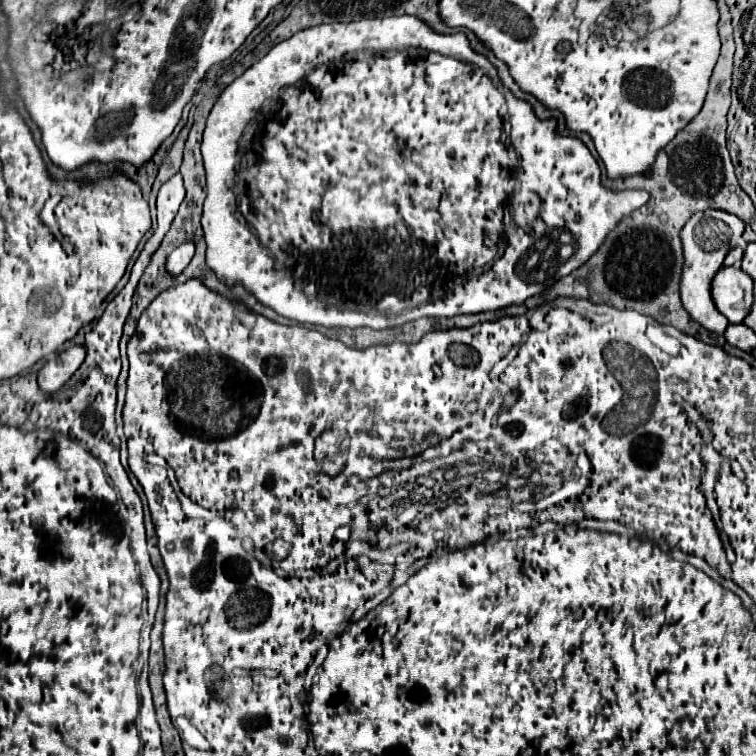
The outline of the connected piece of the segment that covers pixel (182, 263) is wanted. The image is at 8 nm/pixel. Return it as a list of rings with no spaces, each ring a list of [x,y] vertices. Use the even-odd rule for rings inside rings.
[[[187,242],[187,244],[177,246],[173,250],[173,254],[167,256],[167,262],[165,262],[165,270],[169,272],[169,276],[179,276],[187,268],[187,264],[191,262],[193,254],[195,254],[193,242]]]

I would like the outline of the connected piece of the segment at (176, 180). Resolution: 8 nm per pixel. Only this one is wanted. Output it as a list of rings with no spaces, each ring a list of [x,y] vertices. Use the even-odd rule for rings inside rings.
[[[175,174],[169,182],[165,182],[157,196],[157,216],[175,216],[181,202],[185,198],[183,178],[181,174]]]

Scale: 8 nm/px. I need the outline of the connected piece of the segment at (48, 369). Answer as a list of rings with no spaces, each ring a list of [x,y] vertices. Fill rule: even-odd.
[[[71,346],[67,350],[63,350],[61,354],[57,354],[57,358],[49,360],[37,380],[39,380],[39,388],[43,392],[57,392],[73,374],[75,370],[83,364],[85,360],[85,346]]]

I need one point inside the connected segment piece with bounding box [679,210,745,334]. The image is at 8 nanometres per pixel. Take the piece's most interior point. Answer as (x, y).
(709, 235)

